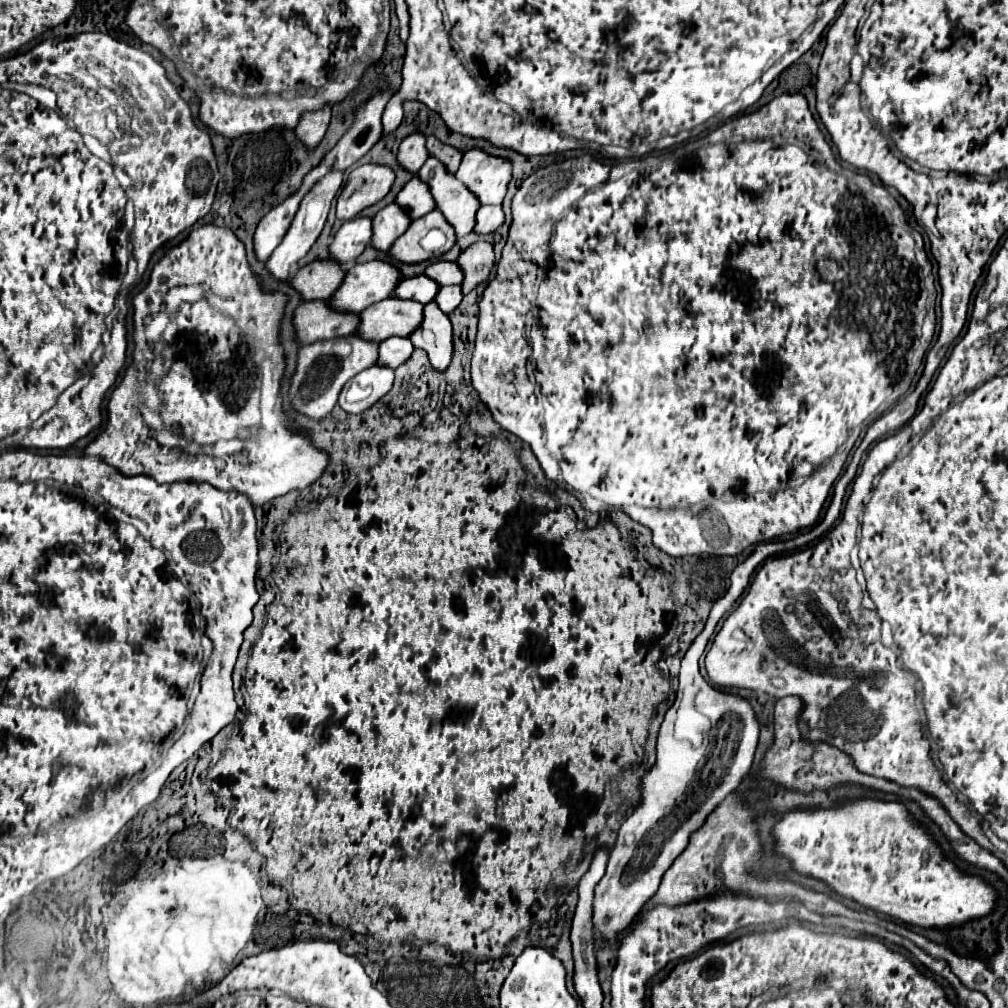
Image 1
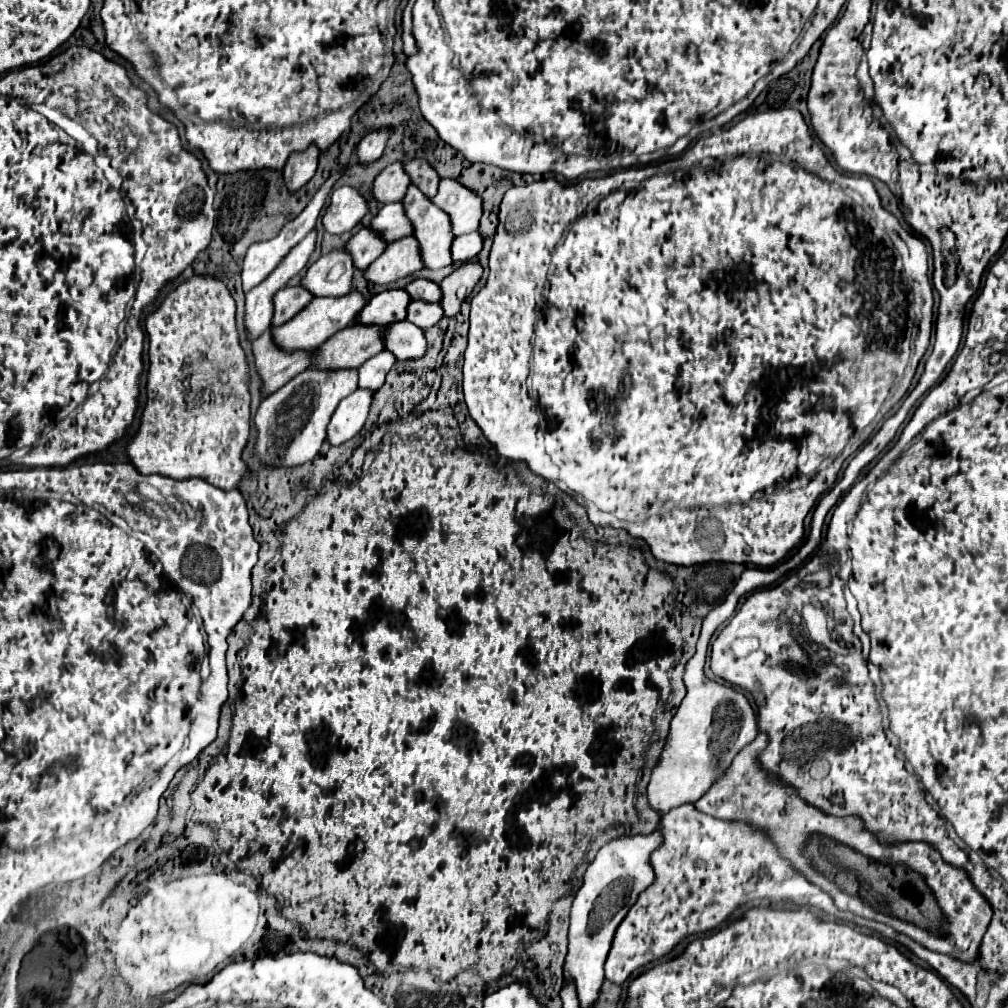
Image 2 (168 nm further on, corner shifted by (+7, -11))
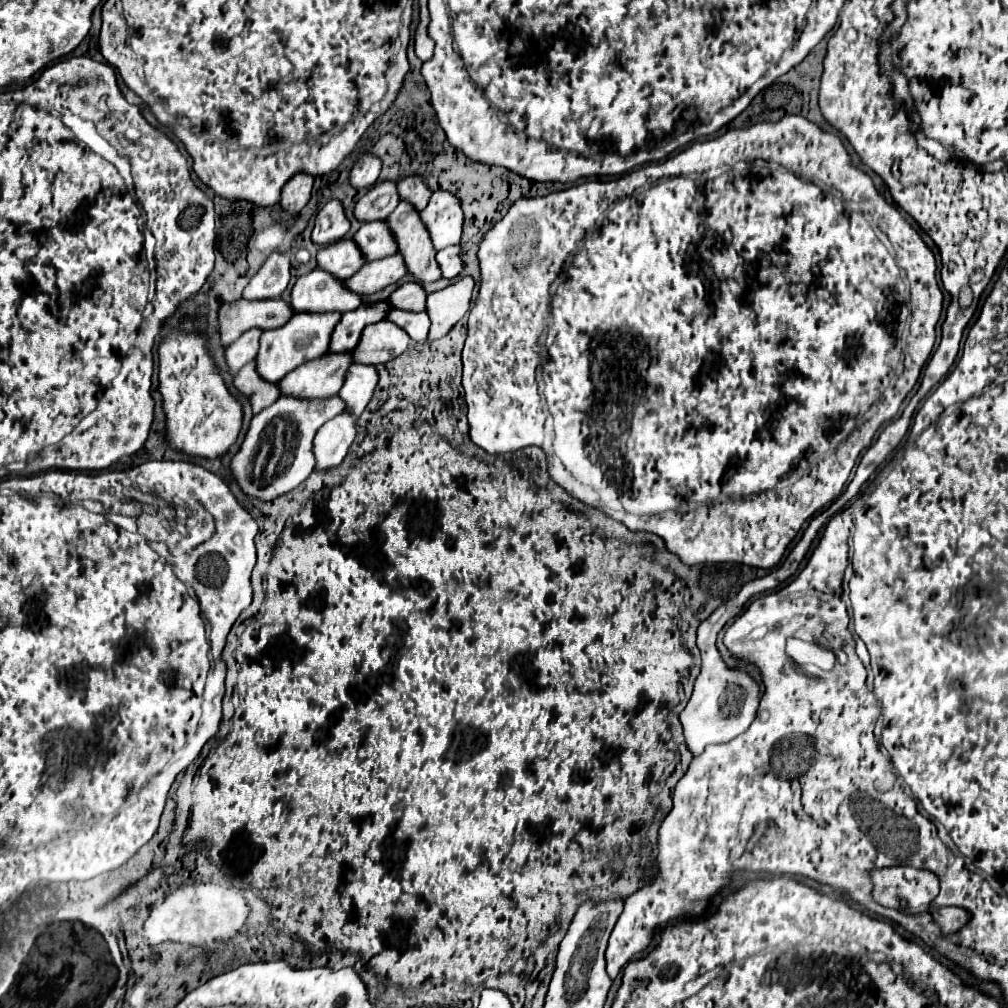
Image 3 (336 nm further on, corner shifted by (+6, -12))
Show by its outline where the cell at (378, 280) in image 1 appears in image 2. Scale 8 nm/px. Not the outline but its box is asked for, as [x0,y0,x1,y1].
[272,290,366,352]

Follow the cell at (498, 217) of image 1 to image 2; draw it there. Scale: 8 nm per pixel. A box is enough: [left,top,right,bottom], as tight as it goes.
[452,232,482,262]

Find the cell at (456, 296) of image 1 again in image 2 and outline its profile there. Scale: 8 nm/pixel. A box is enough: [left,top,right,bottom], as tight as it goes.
[406,300,442,330]

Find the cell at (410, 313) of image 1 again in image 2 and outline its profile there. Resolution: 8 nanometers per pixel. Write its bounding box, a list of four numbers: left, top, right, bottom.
[308,324,386,370]

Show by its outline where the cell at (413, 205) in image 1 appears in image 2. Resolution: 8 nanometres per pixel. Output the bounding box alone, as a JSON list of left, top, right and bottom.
[370,202,412,244]

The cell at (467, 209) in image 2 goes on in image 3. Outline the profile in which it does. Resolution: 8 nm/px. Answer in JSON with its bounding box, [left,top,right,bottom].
[421,191,463,249]

